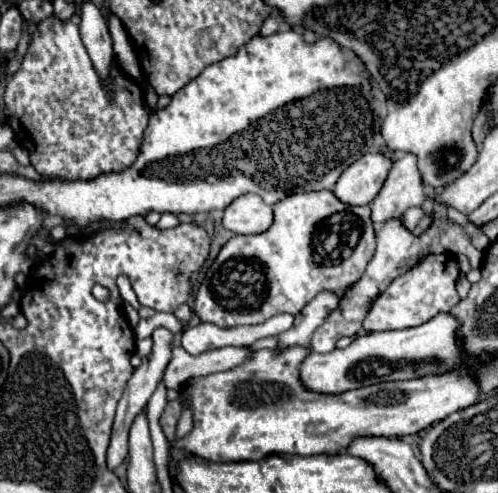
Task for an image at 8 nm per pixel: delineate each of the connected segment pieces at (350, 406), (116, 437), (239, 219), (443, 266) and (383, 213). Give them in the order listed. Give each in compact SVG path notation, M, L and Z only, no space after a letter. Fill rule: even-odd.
M305 346L259 350L235 370L191 378L179 398L169 400L161 414L159 424L167 440L175 448L213 462L261 460L269 454L339 454L363 436L417 434L479 398L475 378L465 368L447 376L379 382L343 394L319 394L305 388L299 376L299 366L309 352ZM187 406L193 410L193 430L185 438L177 438L177 422Z
M155 328L153 330L153 350L147 358L143 358L143 364L133 372L131 380L129 380L129 386L125 388L125 394L123 398L119 400L119 406L117 406L117 416L115 416L115 424L113 424L113 436L111 436L111 444L109 444L109 450L107 450L107 466L111 470L115 470L127 456L127 434L129 434L129 428L131 428L131 422L135 420L135 416L145 408L145 404L149 402L151 394L155 392L155 386L157 382L163 378L163 372L171 360L171 348L173 348L173 334L167 330L167 328Z
M257 194L235 198L223 214L223 226L233 234L259 234L273 222L273 210Z
M429 254L417 266L409 268L405 274L397 276L385 292L381 292L363 322L367 332L379 330L399 330L419 326L431 320L439 312L449 312L457 302L459 294L455 290L455 280L459 276L459 264L455 258L447 258L445 254Z
M407 152L395 160L379 196L371 204L373 222L399 218L407 208L421 206L425 200L425 186L417 168L417 156Z

